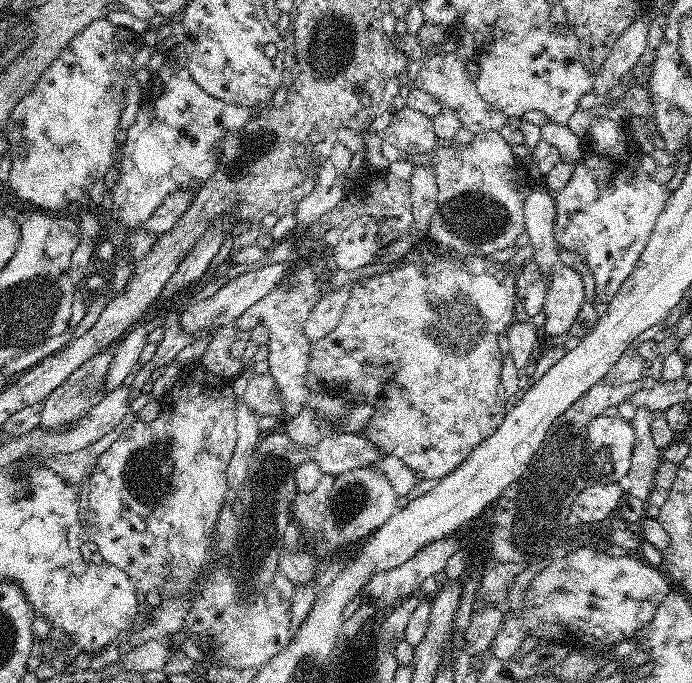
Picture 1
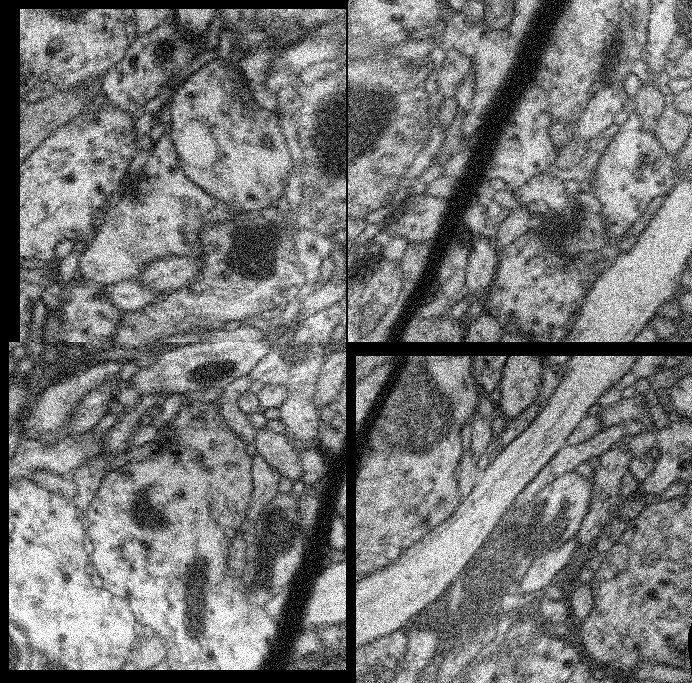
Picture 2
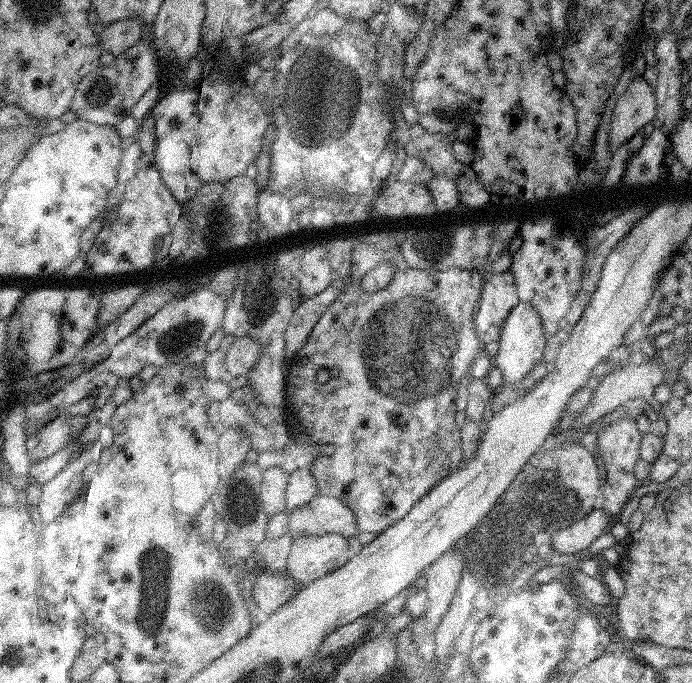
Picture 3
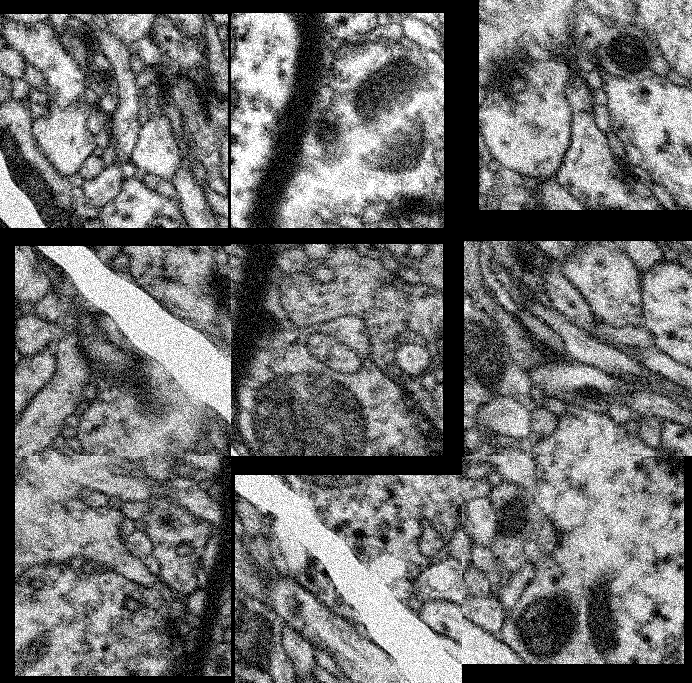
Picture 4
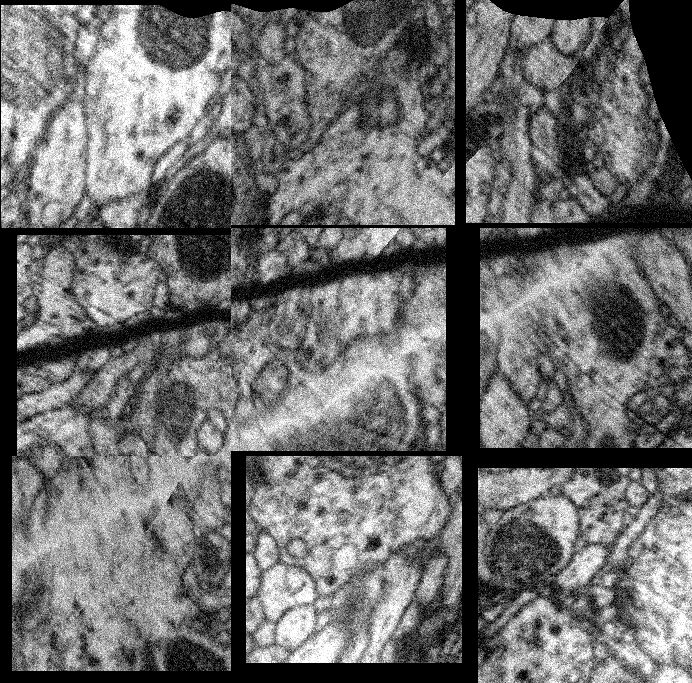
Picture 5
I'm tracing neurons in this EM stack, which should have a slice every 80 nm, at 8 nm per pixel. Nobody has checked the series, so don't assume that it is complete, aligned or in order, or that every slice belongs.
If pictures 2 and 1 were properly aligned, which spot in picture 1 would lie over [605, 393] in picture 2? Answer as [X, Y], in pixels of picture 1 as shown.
[636, 337]

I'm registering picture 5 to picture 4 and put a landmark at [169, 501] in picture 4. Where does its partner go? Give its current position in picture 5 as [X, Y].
[606, 442]

